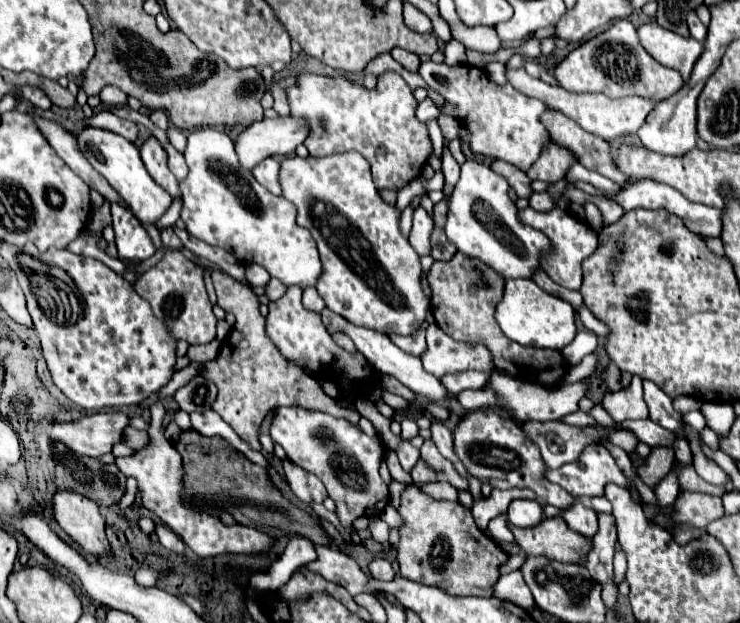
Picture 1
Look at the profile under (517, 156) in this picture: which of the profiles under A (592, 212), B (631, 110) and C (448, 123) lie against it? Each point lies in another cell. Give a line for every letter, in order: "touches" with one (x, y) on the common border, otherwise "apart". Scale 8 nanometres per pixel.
A: apart
B: touches (528, 94)
C: touches (453, 118)

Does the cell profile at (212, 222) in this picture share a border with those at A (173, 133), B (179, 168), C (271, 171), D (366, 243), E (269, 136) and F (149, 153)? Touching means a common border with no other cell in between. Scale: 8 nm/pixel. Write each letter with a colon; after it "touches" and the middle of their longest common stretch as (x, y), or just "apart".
A: touches (186, 145)
B: touches (187, 166)
C: touches (262, 184)
D: touches (309, 232)
E: touches (237, 156)
F: touches (179, 189)

